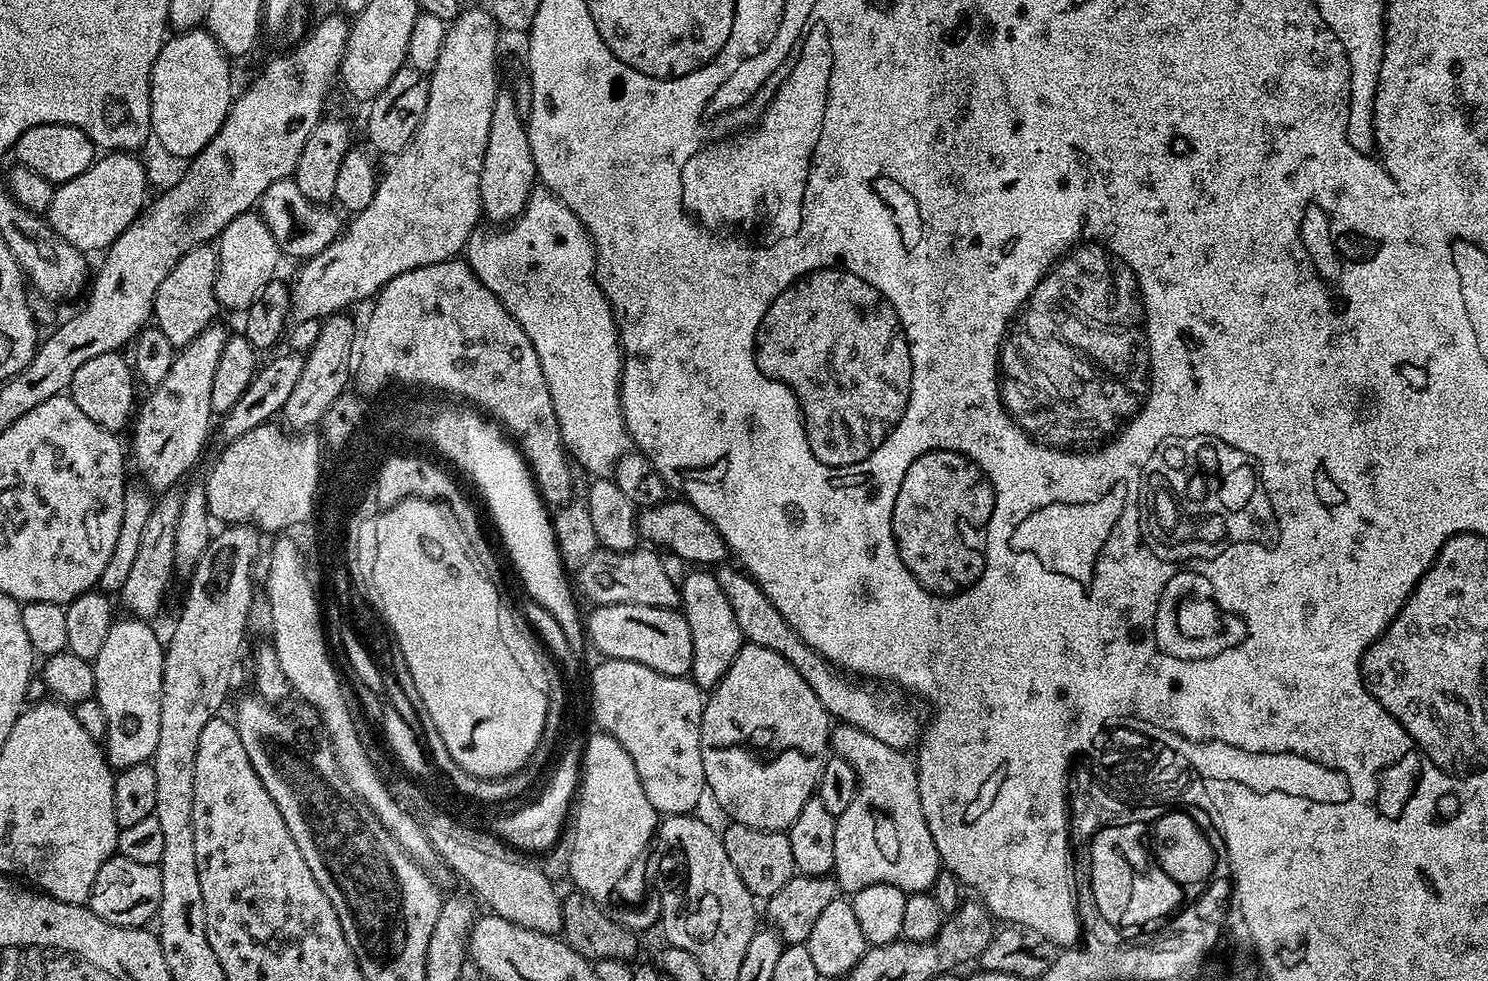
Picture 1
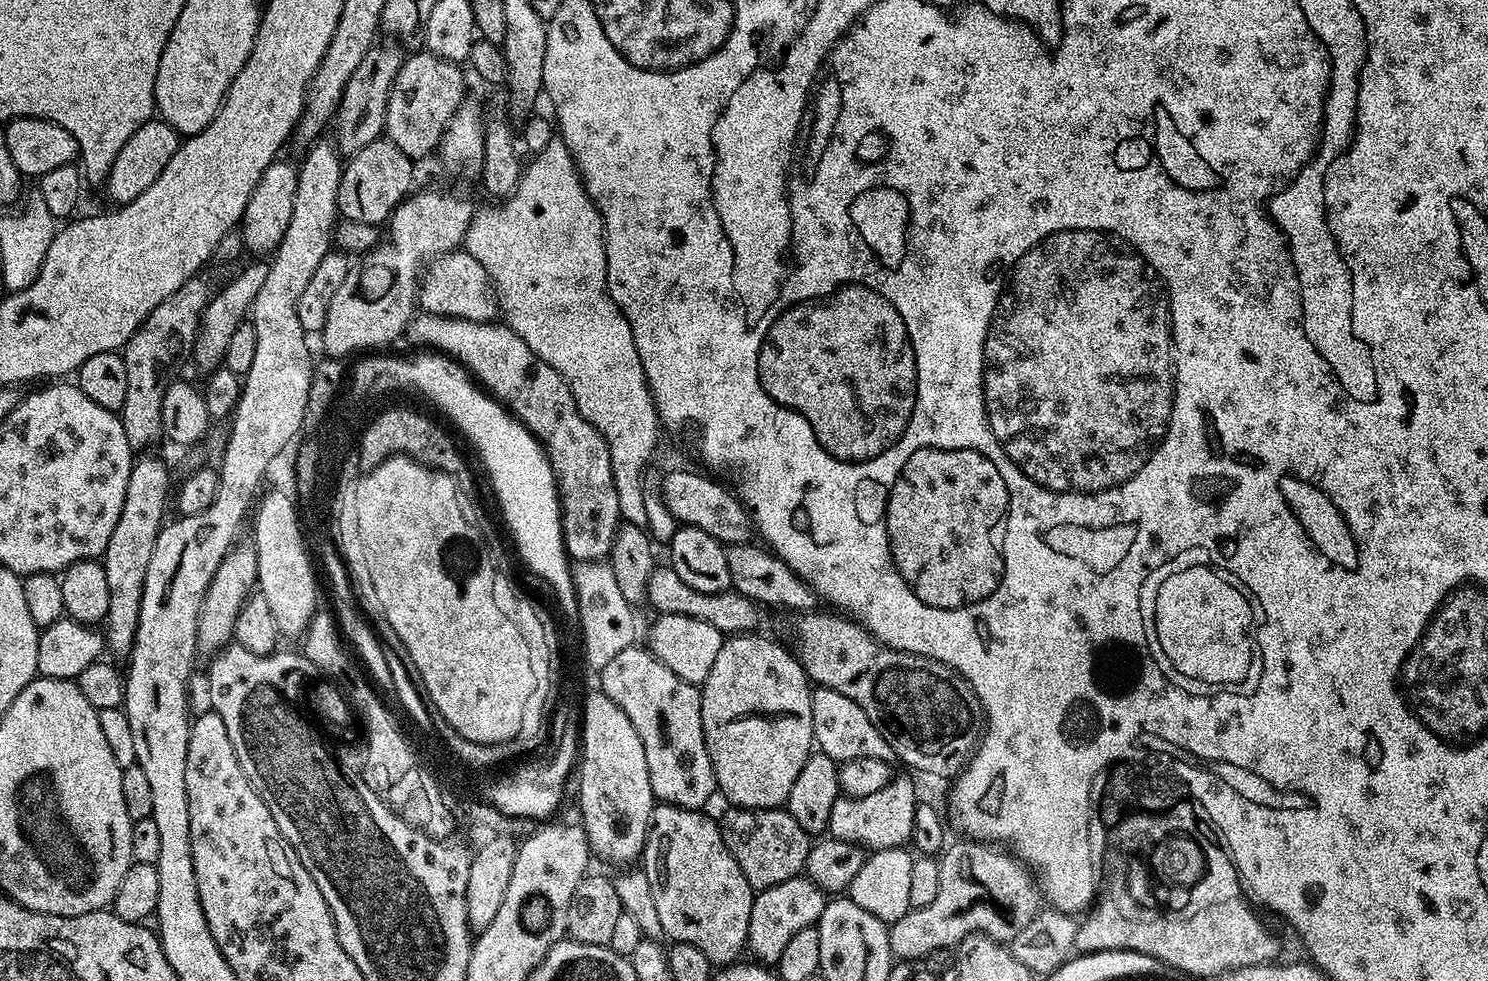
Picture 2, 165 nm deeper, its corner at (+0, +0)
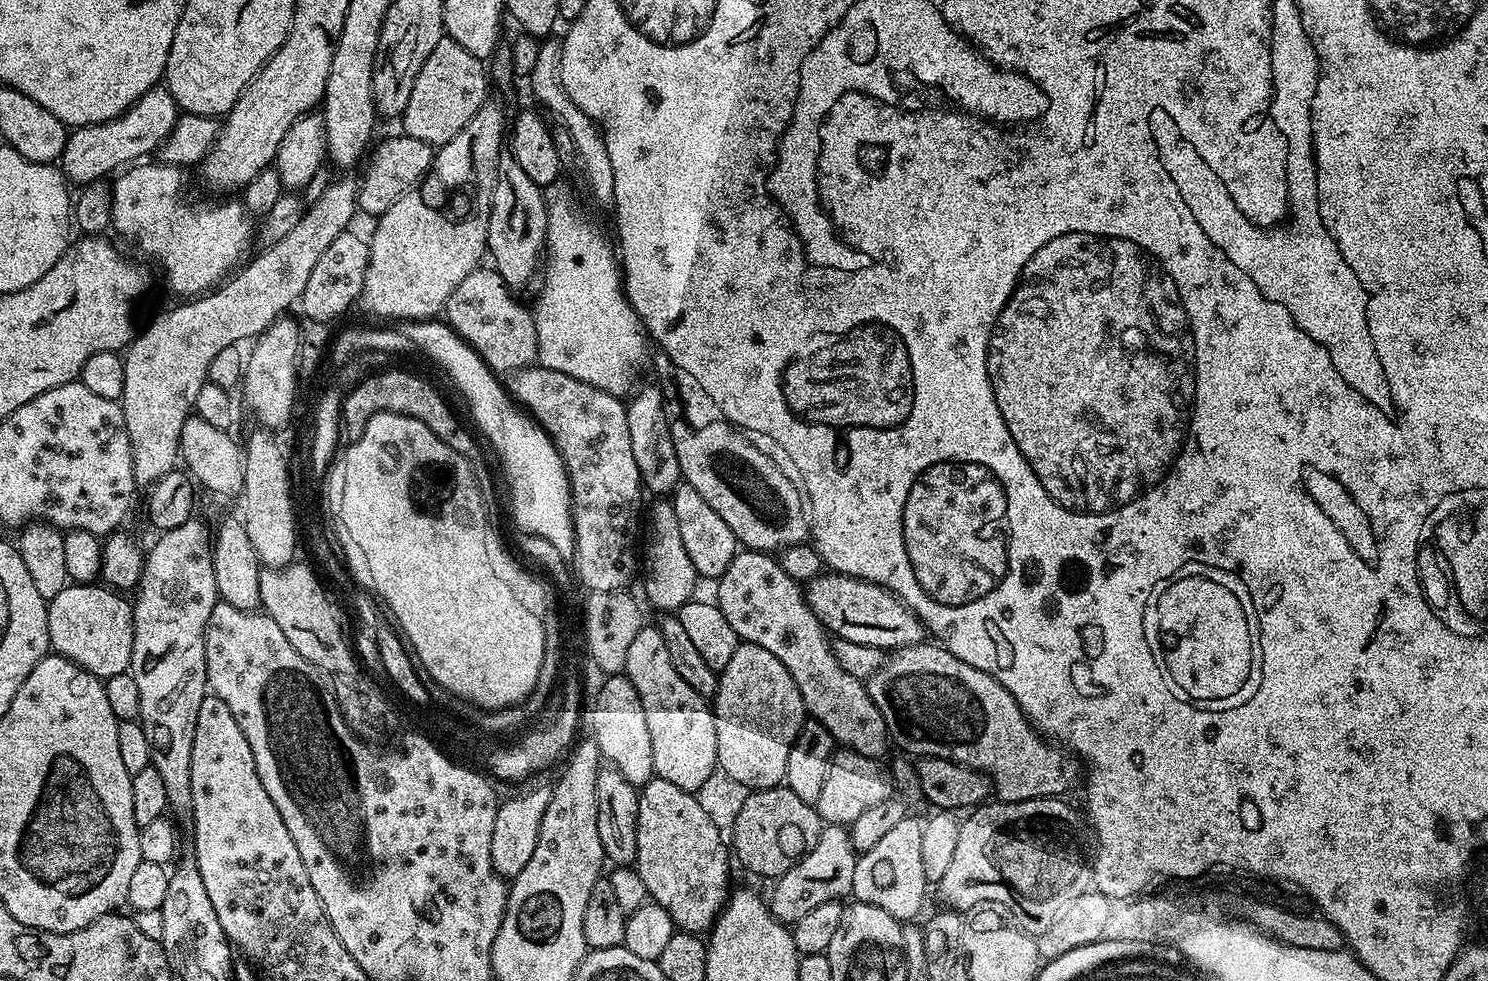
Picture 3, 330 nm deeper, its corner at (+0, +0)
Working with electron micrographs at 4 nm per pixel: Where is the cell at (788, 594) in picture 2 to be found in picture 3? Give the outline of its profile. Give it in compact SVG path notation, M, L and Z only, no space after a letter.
M825 571L807 581L804 596L810 610L822 626L833 637L862 642L862 646L874 646L885 650L905 648L919 644L925 639L926 629L918 616L915 616L889 588L883 588L859 576L844 576L841 572Z

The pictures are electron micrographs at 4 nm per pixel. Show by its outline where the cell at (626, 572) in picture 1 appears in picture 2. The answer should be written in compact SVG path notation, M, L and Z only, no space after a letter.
M657 566L652 570L652 577L648 583L647 603L653 604L657 613L669 616L678 614L686 618L698 618L698 622L706 622L714 626L714 630L725 634L752 634L760 624L761 605L756 601L741 596L735 590L702 594L702 590L694 590L694 586L686 586L678 574L670 566Z

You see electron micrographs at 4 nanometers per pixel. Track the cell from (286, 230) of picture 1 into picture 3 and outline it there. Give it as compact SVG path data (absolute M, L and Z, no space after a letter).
M491 266L475 268L450 294L446 323L480 355L497 374L511 374L536 360L536 327L531 311L515 300L513 289Z

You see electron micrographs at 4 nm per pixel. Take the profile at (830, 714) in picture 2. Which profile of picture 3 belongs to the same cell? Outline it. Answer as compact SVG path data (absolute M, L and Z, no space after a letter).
M740 550L726 566L726 570L715 581L716 597L714 603L717 608L726 614L726 622L734 626L734 634L741 641L762 646L762 650L770 650L786 670L790 670L790 678L798 686L802 694L805 713L811 719L822 722L826 730L830 730L833 741L849 744L849 749L855 750L861 756L879 757L884 743L889 743L888 727L874 702L870 698L865 681L854 678L854 674L848 674L842 670L838 658L832 653L832 640L829 633L822 626L810 610L808 600L804 596L804 588L786 570L782 570L779 559L775 555L755 550Z

